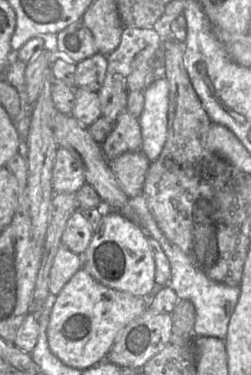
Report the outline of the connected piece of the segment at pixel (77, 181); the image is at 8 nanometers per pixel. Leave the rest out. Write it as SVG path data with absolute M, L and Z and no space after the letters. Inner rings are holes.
M59 148L56 154L52 187L55 194L76 194L86 184L80 162L66 149Z

